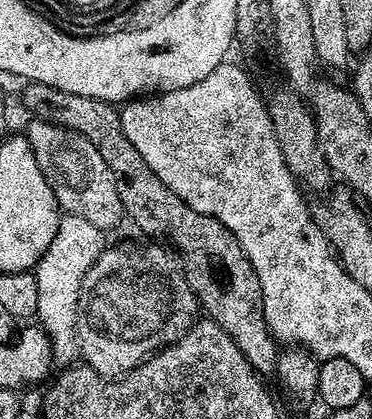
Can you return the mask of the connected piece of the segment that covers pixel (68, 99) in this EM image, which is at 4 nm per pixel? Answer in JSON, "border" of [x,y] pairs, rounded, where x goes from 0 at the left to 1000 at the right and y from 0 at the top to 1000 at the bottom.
{"border":[[[73,196],[65,208],[62,253],[83,277],[108,291],[156,291],[183,310],[207,310],[255,346],[304,411],[315,468],[325,468],[331,508],[347,530],[352,520],[379,556],[406,566],[398,570],[435,573],[478,609],[492,659],[524,699],[543,747],[626,802],[626,821],[648,831],[659,859],[669,859],[699,897],[737,895],[753,828],[712,773],[702,668],[691,668],[691,649],[680,630],[669,630],[632,558],[573,516],[519,506],[519,496],[478,473],[411,411],[411,401],[379,382],[379,363],[347,344],[325,305],[320,263],[301,246],[207,229],[196,220],[164,220],[108,196]]]}

